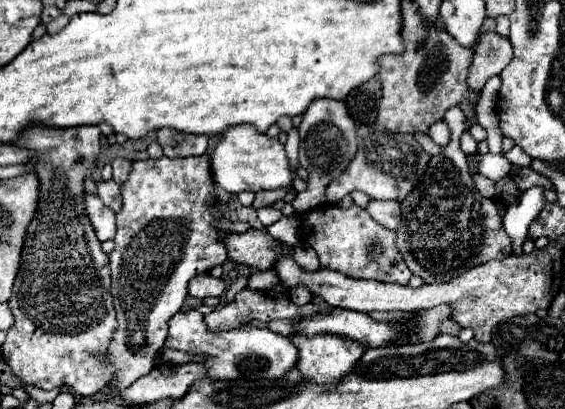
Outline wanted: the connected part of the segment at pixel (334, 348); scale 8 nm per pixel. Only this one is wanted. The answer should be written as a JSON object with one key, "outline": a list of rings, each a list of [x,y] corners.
{"outline":[[[294,333],[290,335],[290,341],[294,341],[294,347],[298,349],[296,367],[302,371],[302,375],[308,379],[316,379],[320,385],[328,385],[328,387],[336,385],[342,379],[342,375],[346,375],[364,353],[364,347],[358,345],[358,341],[350,341],[350,339],[334,337],[326,333],[318,333],[314,337]]]}

